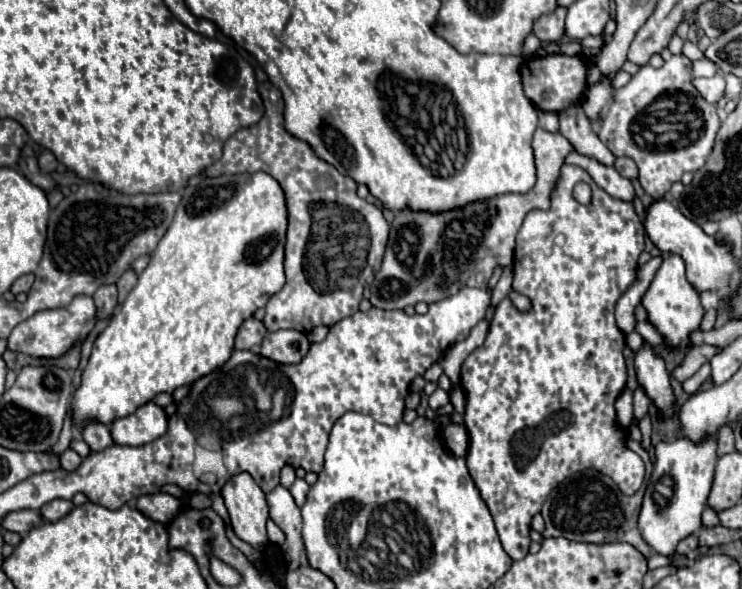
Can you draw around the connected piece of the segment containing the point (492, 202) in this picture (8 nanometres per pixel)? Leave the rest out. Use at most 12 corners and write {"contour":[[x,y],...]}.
{"contour":[[534,132],[538,182],[446,212],[400,210],[376,308],[484,288],[574,148]]}

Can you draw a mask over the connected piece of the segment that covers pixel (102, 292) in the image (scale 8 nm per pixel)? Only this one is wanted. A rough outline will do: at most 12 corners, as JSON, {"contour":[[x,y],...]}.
{"contour":[[116,284],[94,292],[98,318],[112,314],[118,304]]}

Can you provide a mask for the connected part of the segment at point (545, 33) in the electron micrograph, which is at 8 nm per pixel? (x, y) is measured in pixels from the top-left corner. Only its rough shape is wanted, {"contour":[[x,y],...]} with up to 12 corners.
{"contour":[[566,8],[544,14],[534,22],[542,42],[562,40]]}

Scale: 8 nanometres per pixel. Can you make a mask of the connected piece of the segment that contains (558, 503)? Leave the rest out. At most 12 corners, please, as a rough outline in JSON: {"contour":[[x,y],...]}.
{"contour":[[582,470],[542,506],[544,536],[648,546],[636,526],[644,486],[622,494]]}

